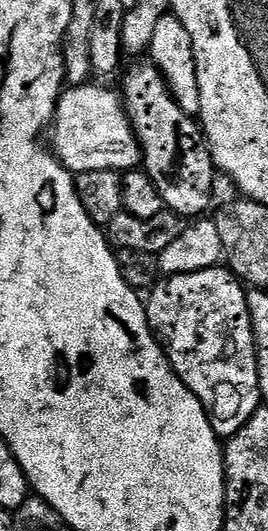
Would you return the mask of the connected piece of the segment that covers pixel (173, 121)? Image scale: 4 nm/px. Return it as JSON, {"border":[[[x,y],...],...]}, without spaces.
{"border":[[[151,62],[140,64],[124,80],[122,87],[122,99],[124,107],[128,109],[128,117],[132,120],[132,129],[136,132],[136,139],[140,141],[142,153],[142,168],[158,186],[165,205],[171,211],[185,218],[200,218],[205,215],[212,204],[212,187],[216,184],[217,169],[214,167],[212,153],[206,143],[206,137],[201,125],[193,117],[185,114],[178,106],[178,102],[172,97],[168,89],[168,83]]]}

